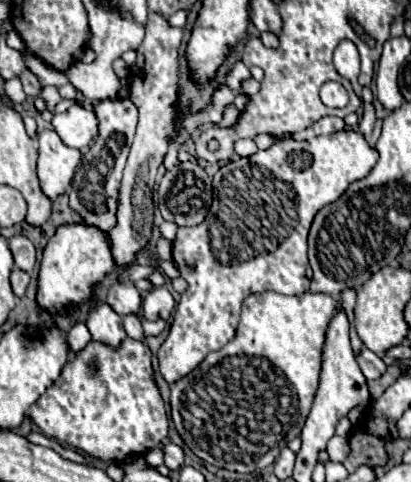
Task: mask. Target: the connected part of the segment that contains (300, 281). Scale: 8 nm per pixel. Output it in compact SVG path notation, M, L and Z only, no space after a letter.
M341 130L303 142L285 140L269 150L259 150L249 158L237 158L213 176L213 204L207 218L193 228L177 228L173 240L173 262L189 288L181 294L169 336L157 352L161 374L169 384L189 374L201 364L207 352L219 350L235 336L239 310L249 294L273 290L299 296L309 292L309 278L305 274L307 234L315 214L323 206L335 202L351 182L365 178L375 162L377 152L367 146L367 140L359 132Z

